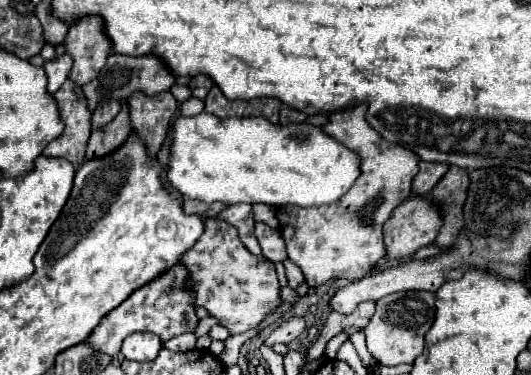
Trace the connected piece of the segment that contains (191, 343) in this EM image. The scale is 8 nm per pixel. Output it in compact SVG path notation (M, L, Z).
M180 335L180 337L172 337L166 343L162 343L166 349L170 351L192 351L196 347L196 335Z

